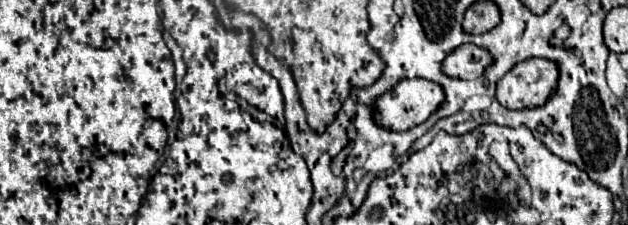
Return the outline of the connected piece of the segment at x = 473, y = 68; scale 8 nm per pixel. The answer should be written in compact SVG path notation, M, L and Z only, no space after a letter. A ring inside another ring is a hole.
M463 44L455 48L441 64L441 70L449 78L457 80L475 80L485 72L485 66L493 62L491 54L487 50L481 50L473 44Z

